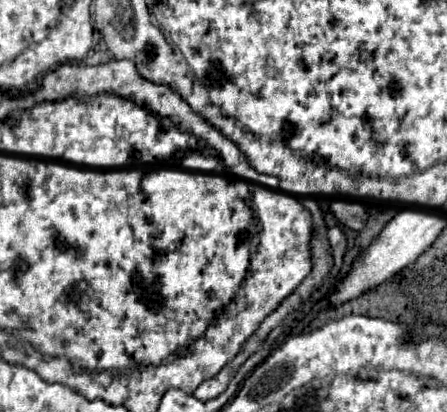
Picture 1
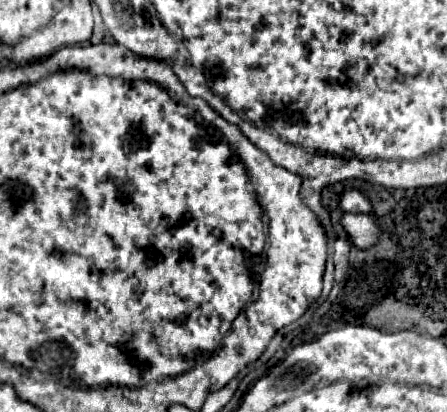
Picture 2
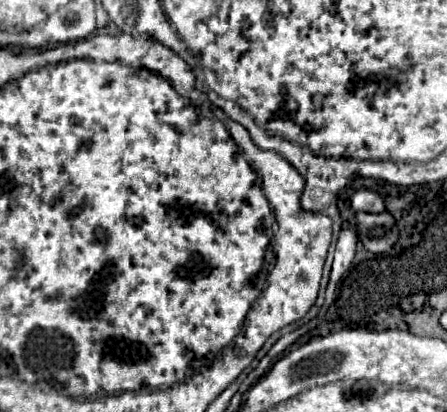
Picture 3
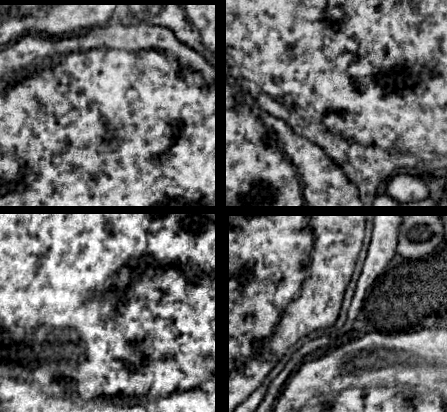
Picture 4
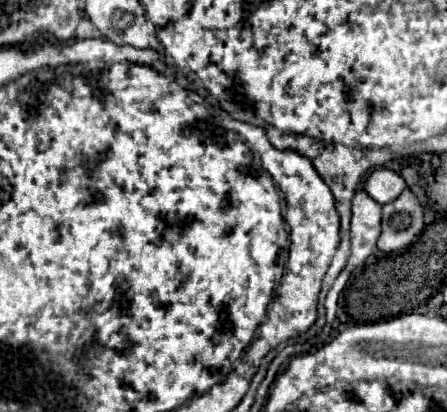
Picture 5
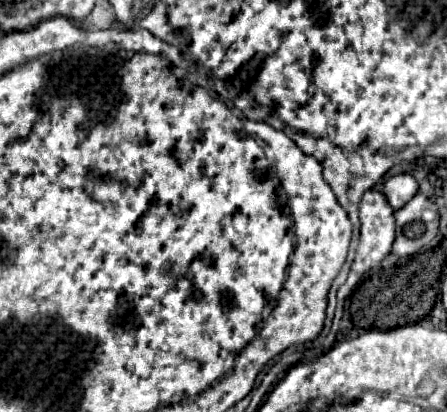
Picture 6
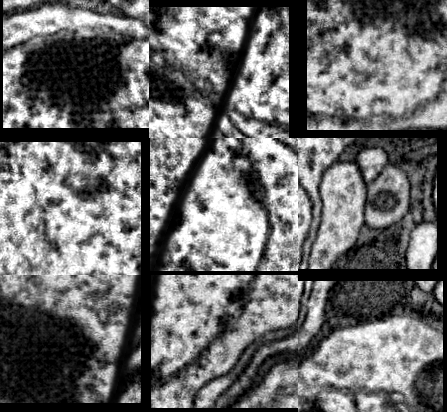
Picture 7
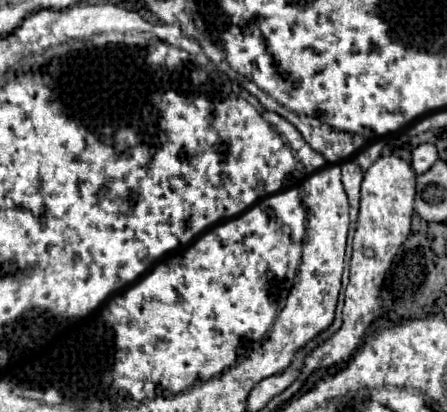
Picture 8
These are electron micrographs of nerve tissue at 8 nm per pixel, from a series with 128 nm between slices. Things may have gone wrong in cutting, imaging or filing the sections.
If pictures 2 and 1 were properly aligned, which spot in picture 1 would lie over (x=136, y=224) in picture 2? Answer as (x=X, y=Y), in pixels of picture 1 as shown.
(x=138, y=212)

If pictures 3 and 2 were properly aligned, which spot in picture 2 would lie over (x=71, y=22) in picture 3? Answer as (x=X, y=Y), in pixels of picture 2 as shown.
(x=68, y=26)

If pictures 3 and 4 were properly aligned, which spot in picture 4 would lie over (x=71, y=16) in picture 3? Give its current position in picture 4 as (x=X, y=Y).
(x=90, y=9)

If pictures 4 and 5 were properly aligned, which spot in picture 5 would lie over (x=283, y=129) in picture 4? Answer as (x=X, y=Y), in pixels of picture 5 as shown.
(x=245, y=140)

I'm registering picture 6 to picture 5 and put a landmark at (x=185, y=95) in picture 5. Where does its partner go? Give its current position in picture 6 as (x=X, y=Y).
(x=196, y=91)

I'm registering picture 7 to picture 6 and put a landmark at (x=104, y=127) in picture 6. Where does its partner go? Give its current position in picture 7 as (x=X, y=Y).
(x=96, y=116)

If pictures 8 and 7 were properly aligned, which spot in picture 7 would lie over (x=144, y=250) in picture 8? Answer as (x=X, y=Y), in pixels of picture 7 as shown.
(x=112, y=248)

